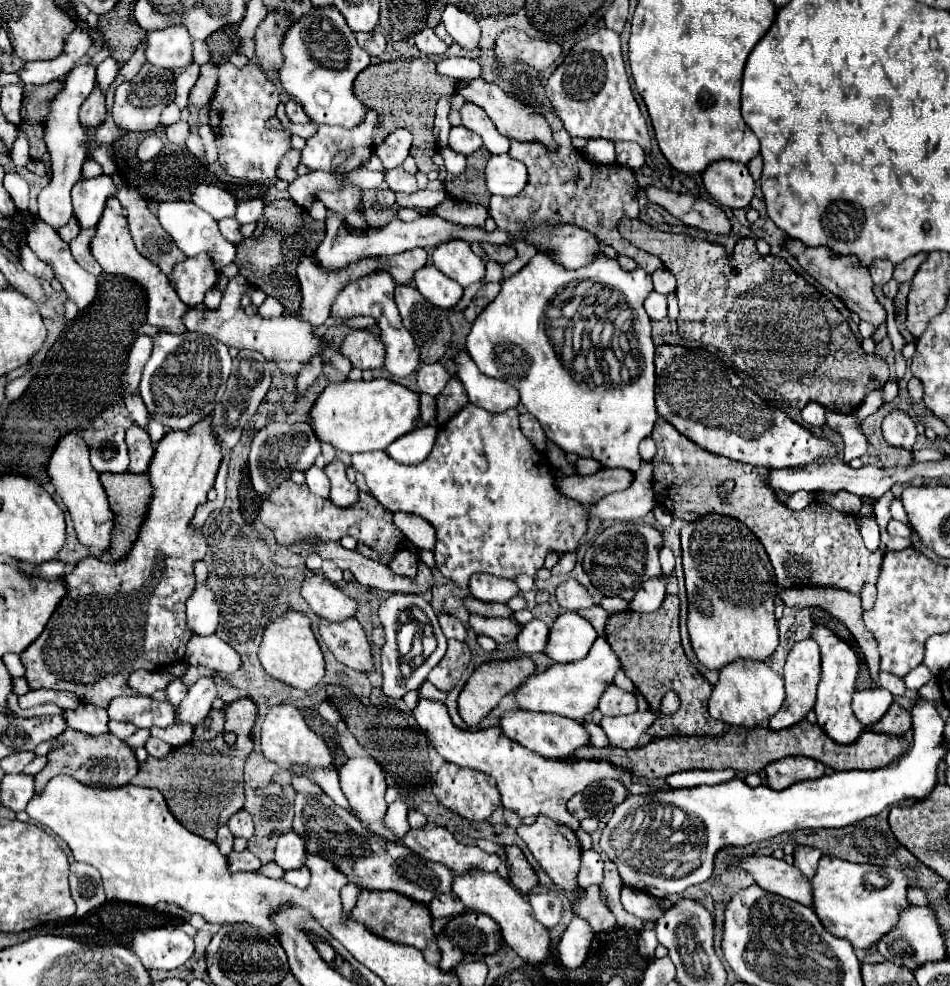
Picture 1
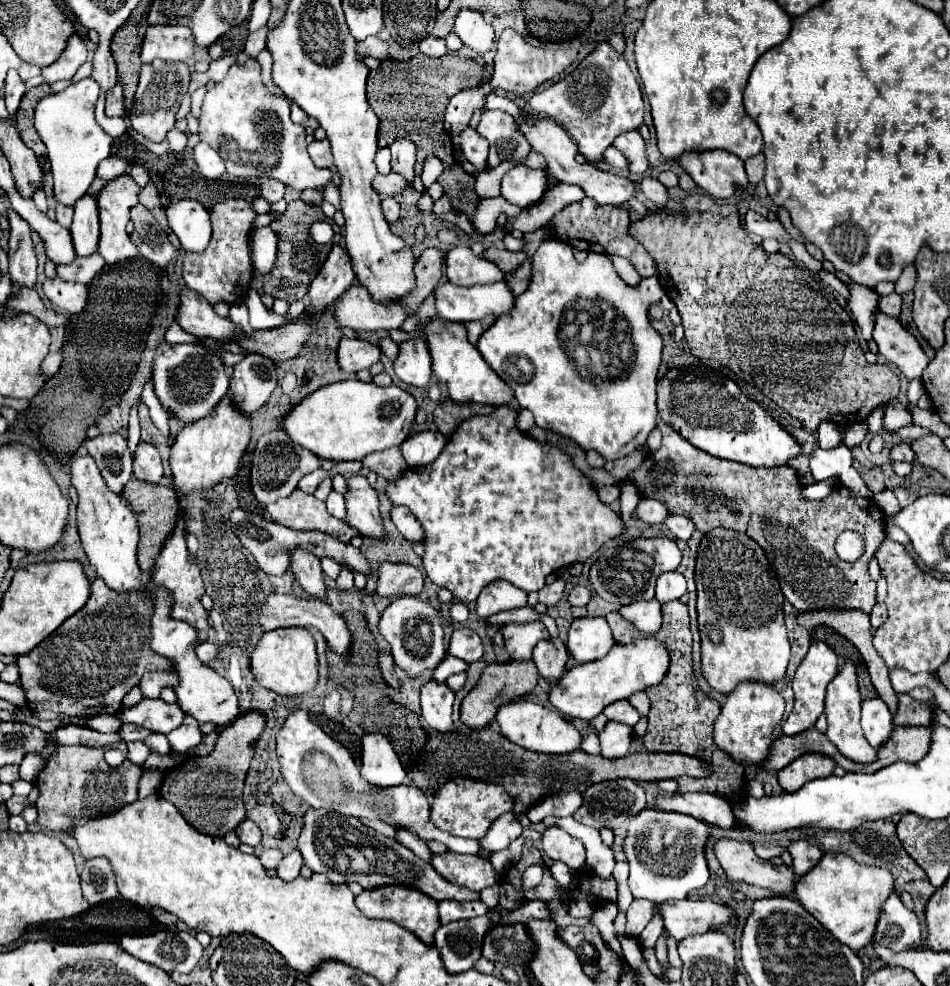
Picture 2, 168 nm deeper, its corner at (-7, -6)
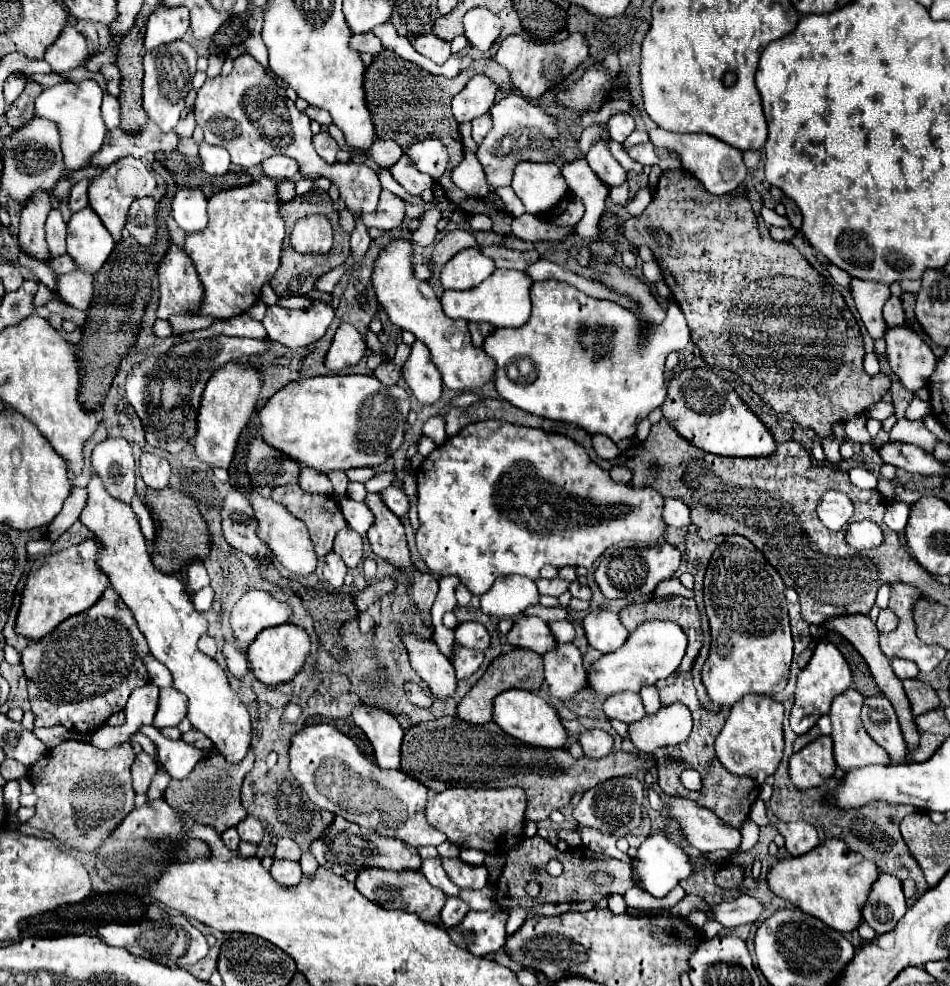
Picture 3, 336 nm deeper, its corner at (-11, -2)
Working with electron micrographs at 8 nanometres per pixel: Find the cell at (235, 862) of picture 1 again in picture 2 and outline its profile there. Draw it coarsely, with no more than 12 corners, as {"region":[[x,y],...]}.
{"region":[[266,850],[260,858],[266,870],[282,860],[280,850]]}

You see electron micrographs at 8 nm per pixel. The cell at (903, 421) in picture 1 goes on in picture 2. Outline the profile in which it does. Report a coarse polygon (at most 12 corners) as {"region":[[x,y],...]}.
{"region":[[910,442],[894,446],[890,456],[896,462],[914,462]]}

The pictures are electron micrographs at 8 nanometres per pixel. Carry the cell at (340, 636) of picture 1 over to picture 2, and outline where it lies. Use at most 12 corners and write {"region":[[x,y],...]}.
{"region":[[272,594],[262,604],[264,630],[314,626],[350,660],[346,620],[322,600]]}

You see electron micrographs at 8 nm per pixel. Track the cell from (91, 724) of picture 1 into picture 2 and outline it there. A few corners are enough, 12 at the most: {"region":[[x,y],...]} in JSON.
{"region":[[134,724],[118,730],[124,742],[144,740],[150,730]]}

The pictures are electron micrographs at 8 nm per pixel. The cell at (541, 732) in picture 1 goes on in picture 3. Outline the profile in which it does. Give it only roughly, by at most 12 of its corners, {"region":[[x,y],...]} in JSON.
{"region":[[512,688],[492,720],[512,738],[562,748],[566,730],[538,694]]}

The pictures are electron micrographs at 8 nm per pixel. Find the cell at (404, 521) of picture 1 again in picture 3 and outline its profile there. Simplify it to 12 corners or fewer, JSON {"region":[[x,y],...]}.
{"region":[[402,488],[380,490],[384,502],[396,516],[410,510]]}

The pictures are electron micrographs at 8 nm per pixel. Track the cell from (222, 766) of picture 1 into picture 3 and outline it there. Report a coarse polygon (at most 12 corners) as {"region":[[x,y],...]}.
{"region":[[204,756],[164,800],[218,834],[246,818],[240,786],[252,770]]}

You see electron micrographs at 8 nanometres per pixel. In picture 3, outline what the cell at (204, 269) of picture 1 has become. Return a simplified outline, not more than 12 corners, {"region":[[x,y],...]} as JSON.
{"region":[[266,176],[208,200],[184,244],[202,316],[248,312],[286,236]]}

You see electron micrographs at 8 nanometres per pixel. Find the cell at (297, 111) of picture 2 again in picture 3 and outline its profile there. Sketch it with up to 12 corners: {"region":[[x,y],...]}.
{"region":[[310,106],[306,114],[324,128],[332,124],[326,110]]}

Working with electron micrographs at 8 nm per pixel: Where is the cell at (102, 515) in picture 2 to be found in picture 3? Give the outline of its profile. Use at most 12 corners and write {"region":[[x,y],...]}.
{"region":[[88,484],[80,522],[186,718],[242,762],[250,714],[198,650],[208,622],[154,568],[136,514]]}

